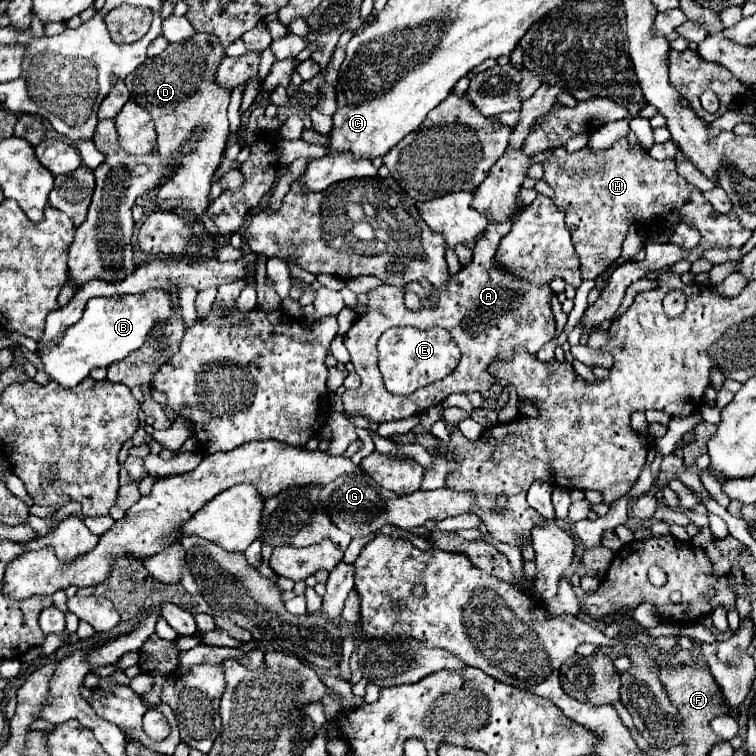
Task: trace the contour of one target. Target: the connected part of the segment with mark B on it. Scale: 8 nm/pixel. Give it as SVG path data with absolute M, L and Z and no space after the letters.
M150 290L144 294L128 296L110 296L110 298L92 298L84 310L84 316L78 324L66 330L60 344L50 342L38 354L44 362L44 372L52 376L60 386L72 388L82 382L92 368L110 366L116 360L126 358L130 352L138 350L146 336L156 324L166 324L172 318L172 294L168 290Z

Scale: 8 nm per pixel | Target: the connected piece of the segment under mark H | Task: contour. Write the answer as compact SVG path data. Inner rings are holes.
M626 136L602 152L592 152L586 146L568 154L564 148L554 148L552 156L544 160L542 166L544 180L554 190L552 202L566 214L566 228L572 234L584 280L596 280L620 256L628 226L630 222L638 223L638 215L652 224L666 218L668 212L678 212L682 222L700 232L698 246L704 250L740 248L752 236L750 230L742 228L734 212L716 214L702 192L676 172L674 160L654 160L642 146L632 146Z

